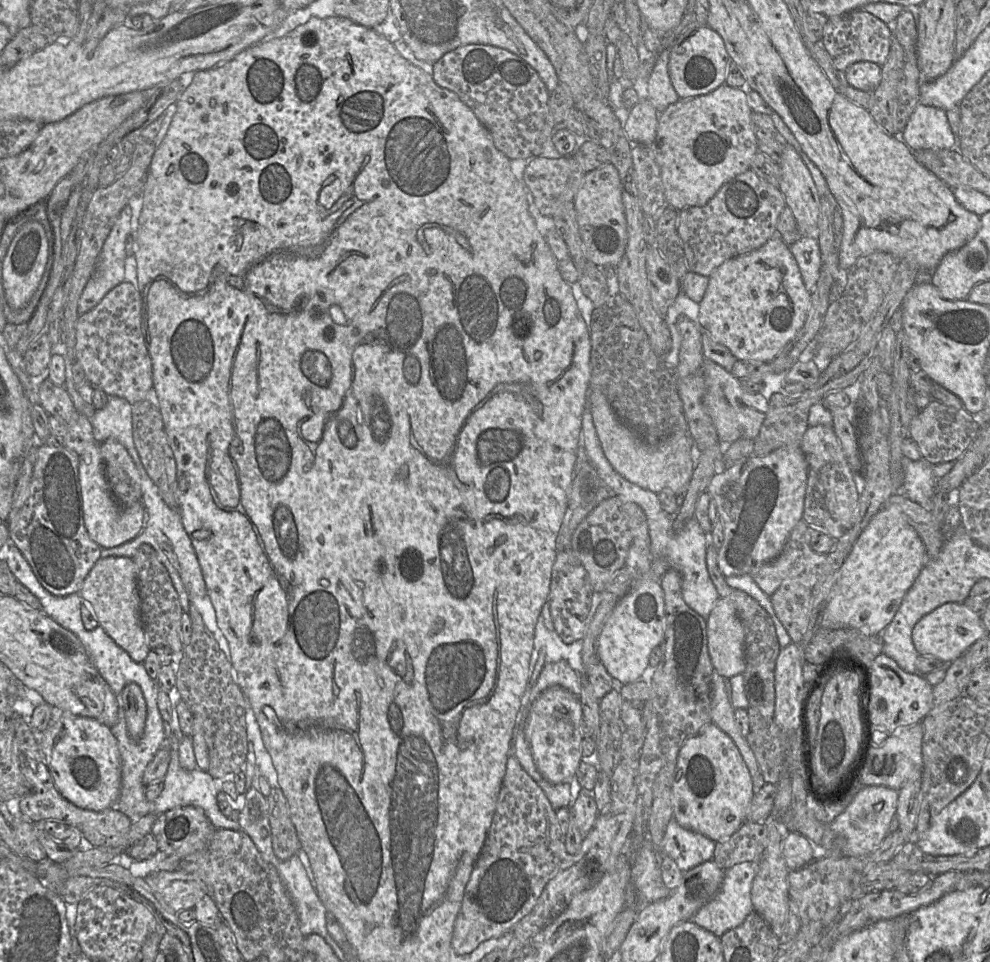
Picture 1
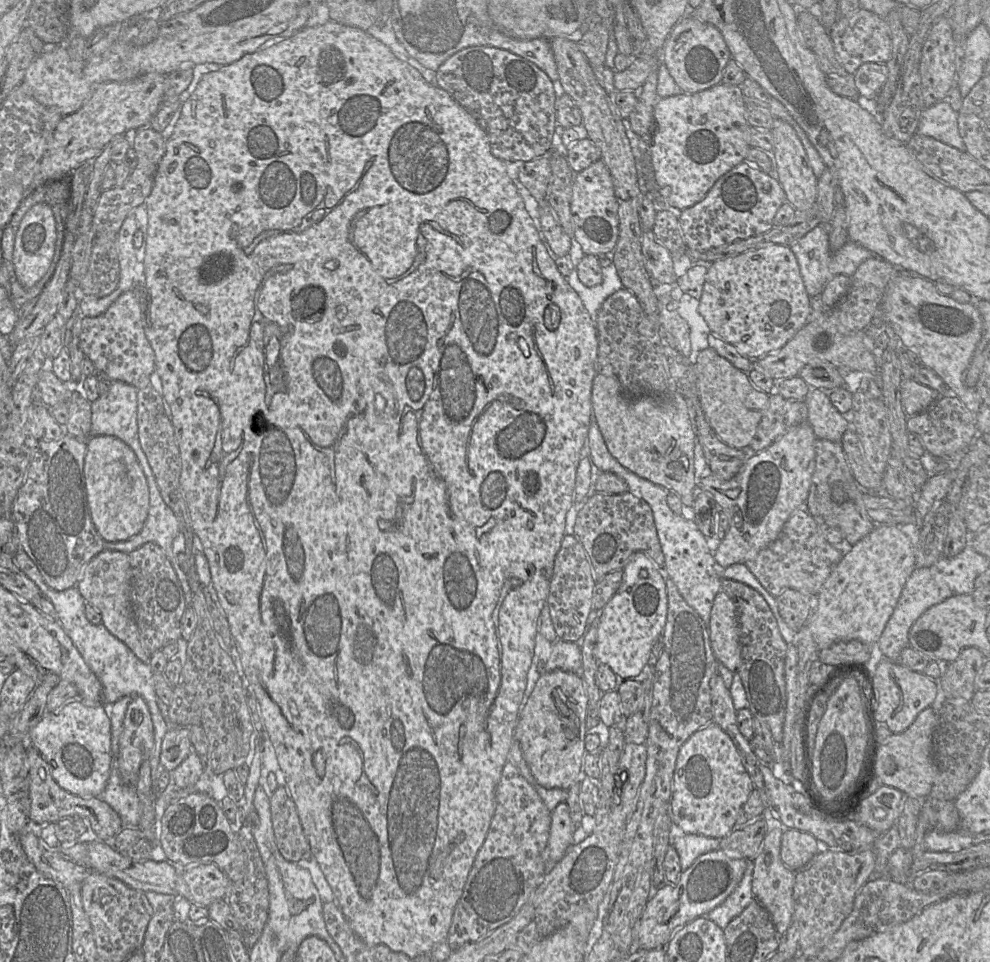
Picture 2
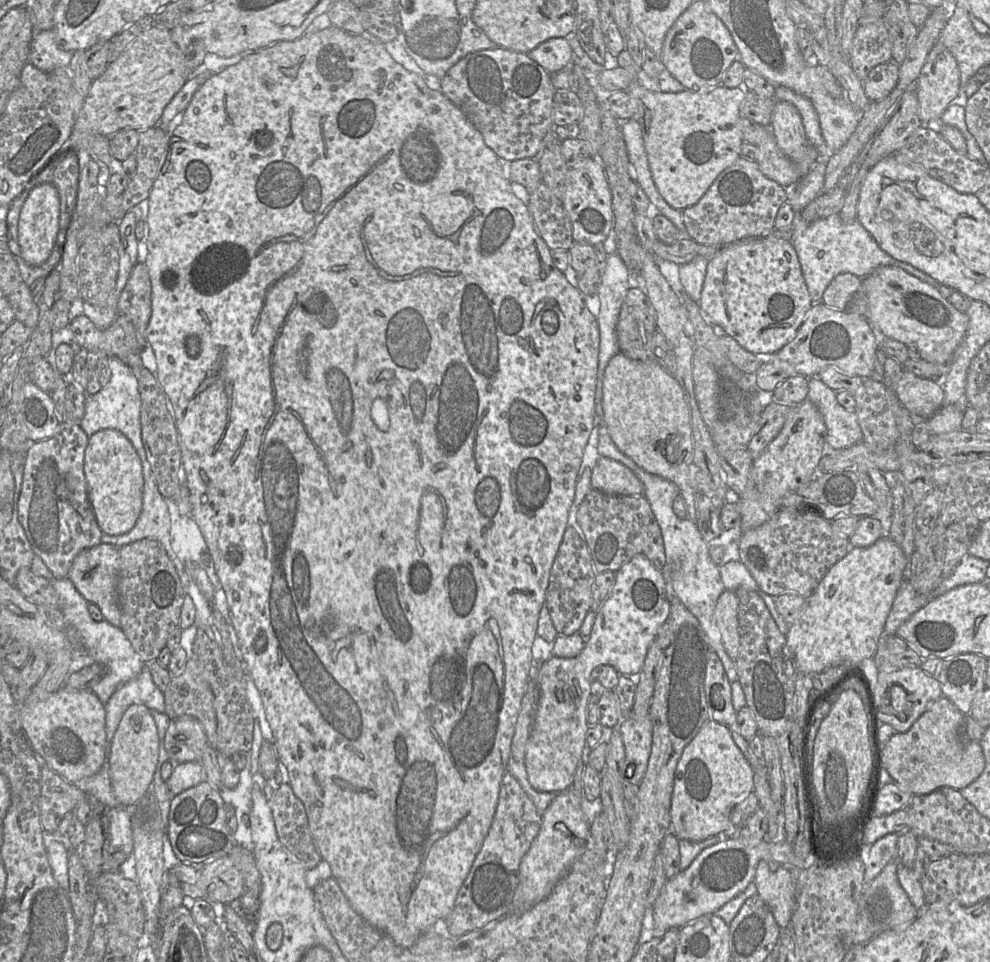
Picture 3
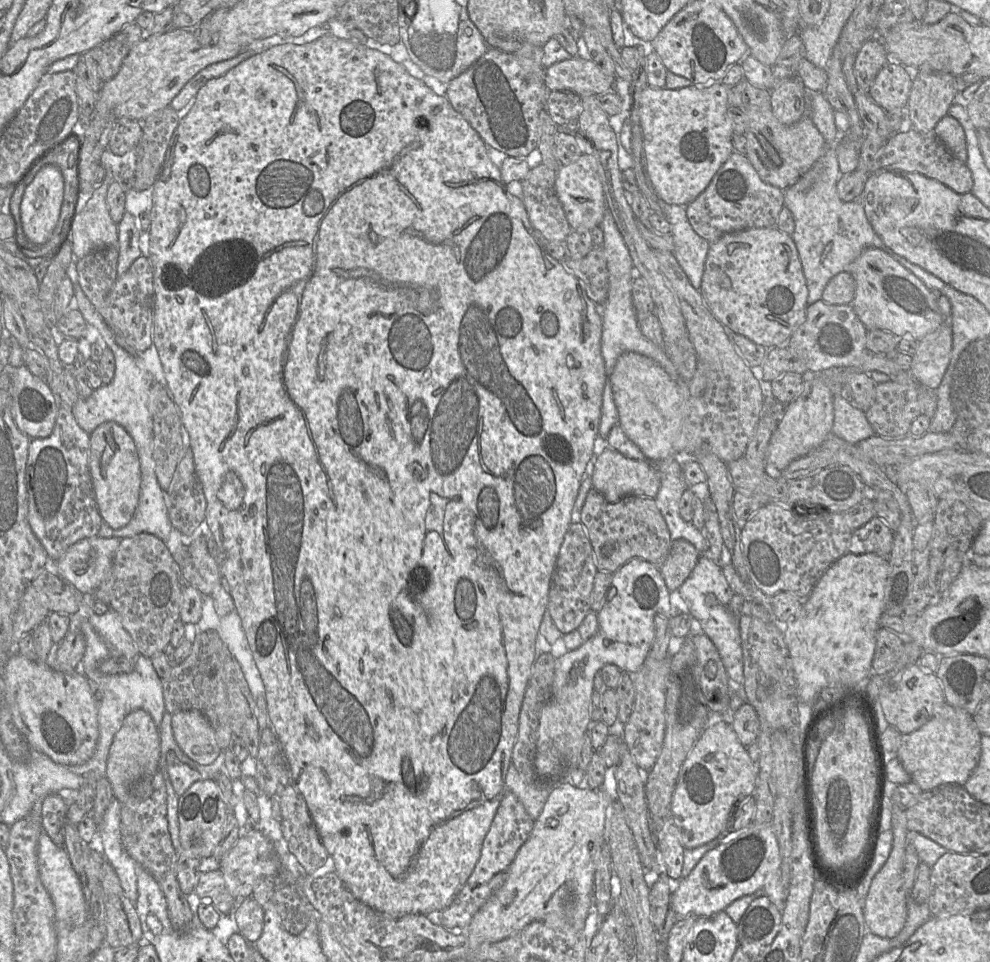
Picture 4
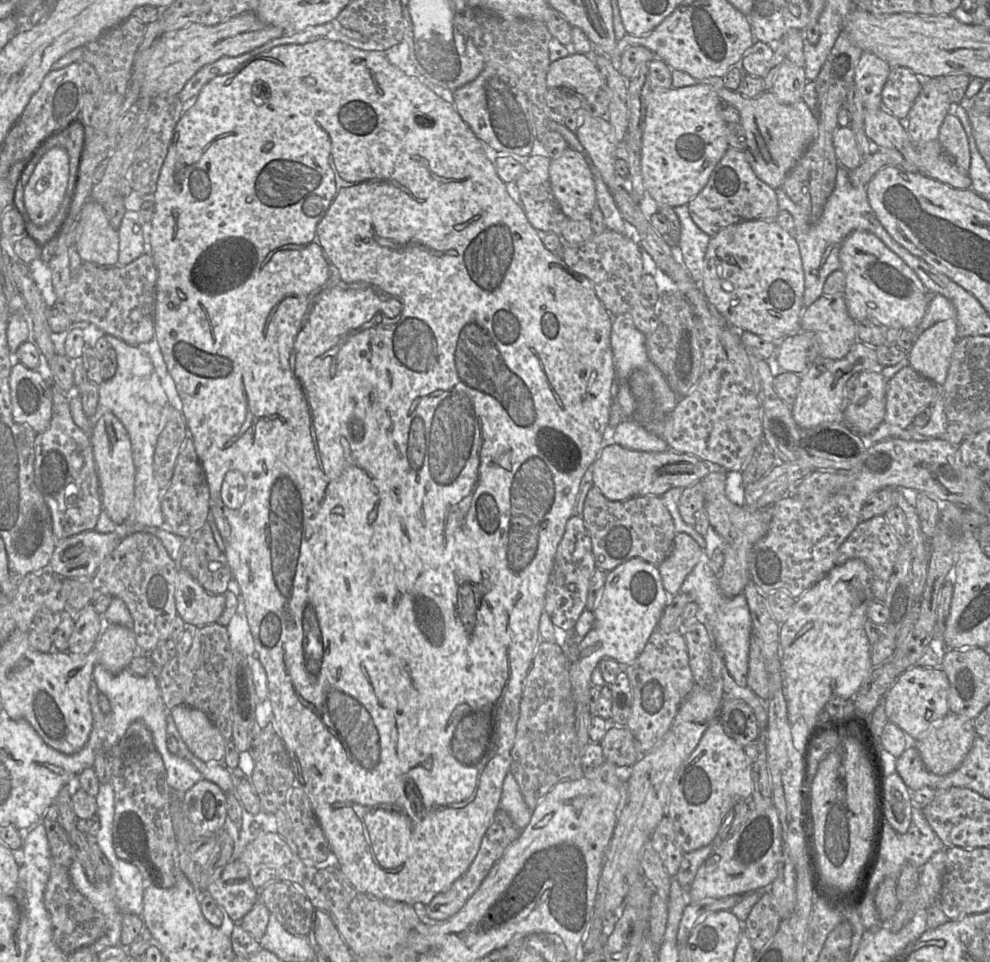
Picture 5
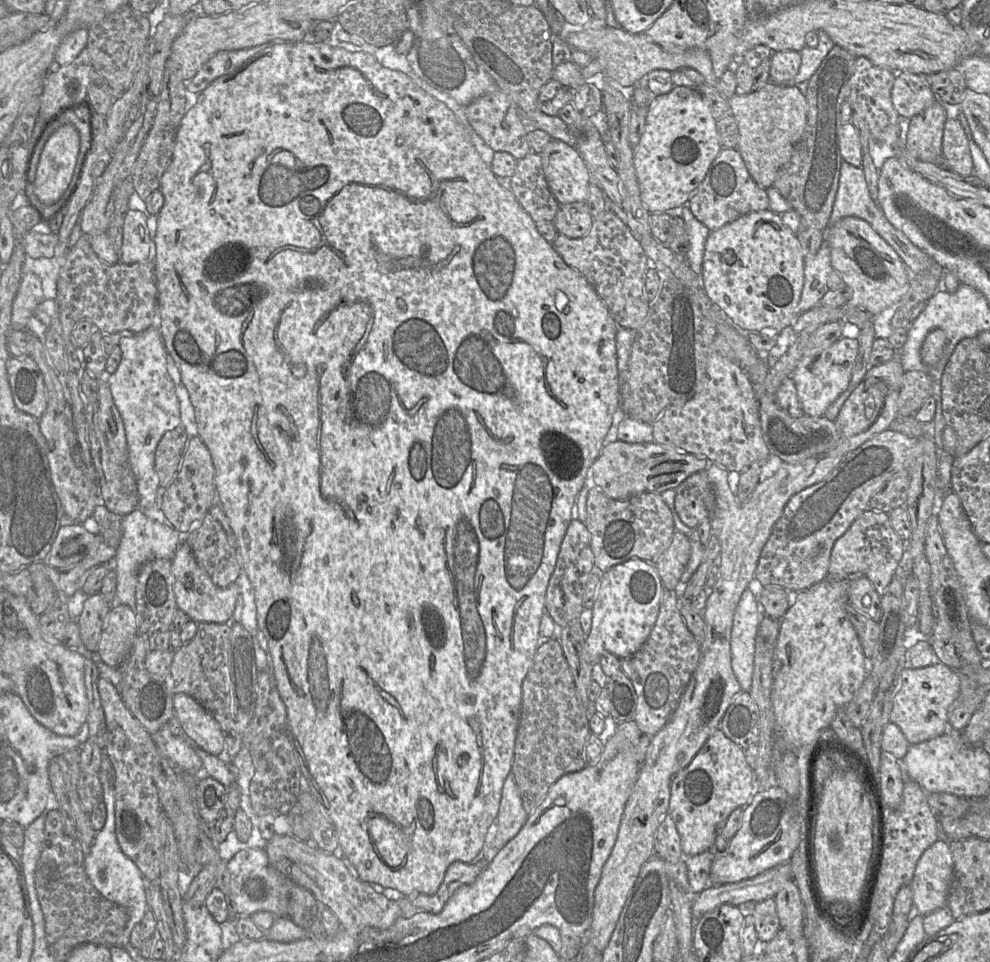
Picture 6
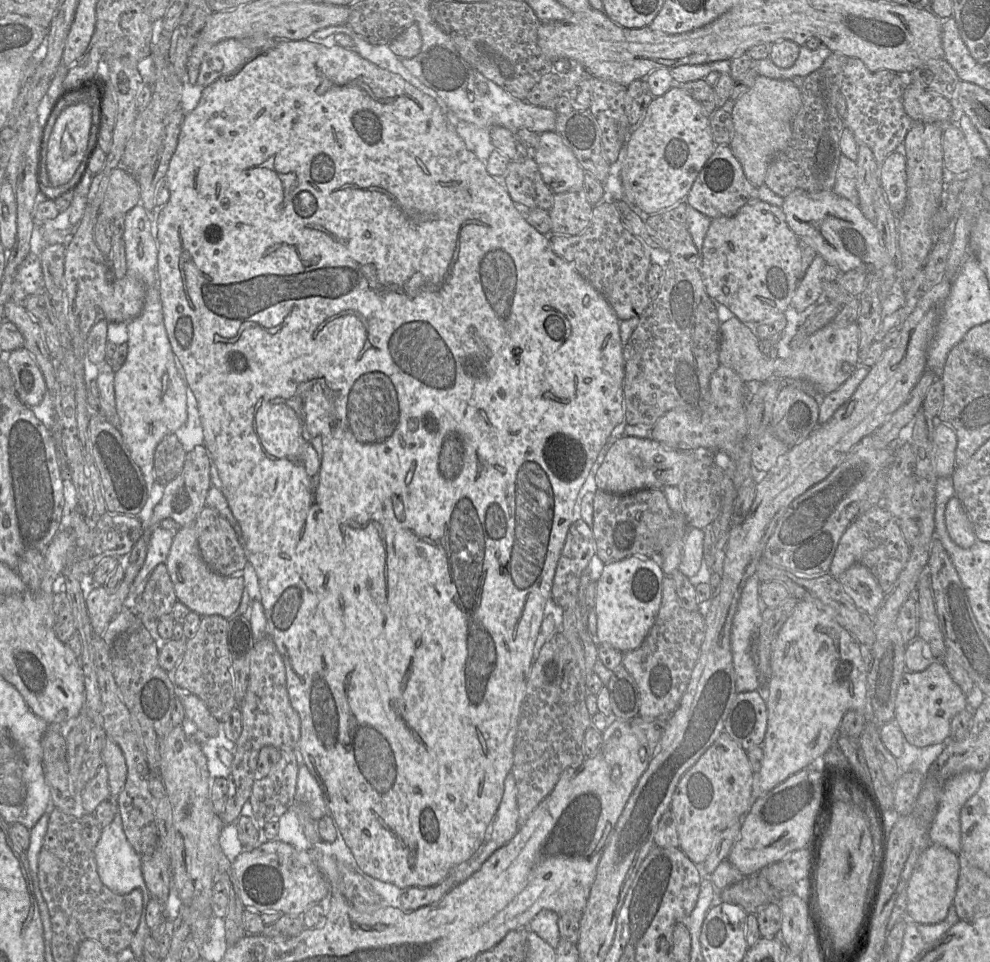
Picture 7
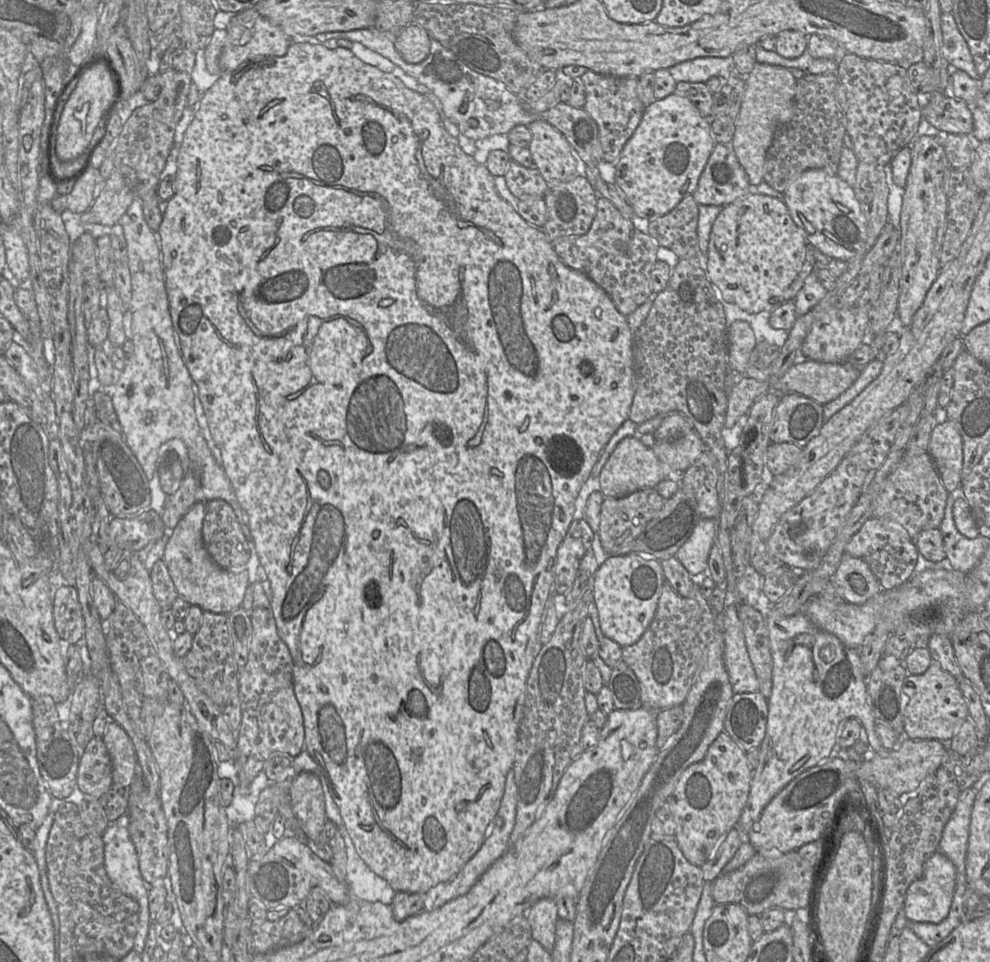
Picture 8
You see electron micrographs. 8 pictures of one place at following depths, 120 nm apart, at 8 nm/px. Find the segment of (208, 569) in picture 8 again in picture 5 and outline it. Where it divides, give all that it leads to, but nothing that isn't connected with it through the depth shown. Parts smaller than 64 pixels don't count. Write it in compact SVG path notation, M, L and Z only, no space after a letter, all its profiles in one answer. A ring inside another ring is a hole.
M179 568L175 602L178 615L187 624L201 627L216 623L225 608L225 594L207 592L189 573Z

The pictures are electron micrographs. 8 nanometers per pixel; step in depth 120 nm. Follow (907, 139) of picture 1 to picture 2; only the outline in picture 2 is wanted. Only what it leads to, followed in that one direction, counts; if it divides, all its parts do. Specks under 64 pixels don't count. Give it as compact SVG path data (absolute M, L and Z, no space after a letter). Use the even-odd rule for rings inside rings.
M940 101L922 111L916 134L932 137L960 151L966 151L958 130L958 113L947 101Z

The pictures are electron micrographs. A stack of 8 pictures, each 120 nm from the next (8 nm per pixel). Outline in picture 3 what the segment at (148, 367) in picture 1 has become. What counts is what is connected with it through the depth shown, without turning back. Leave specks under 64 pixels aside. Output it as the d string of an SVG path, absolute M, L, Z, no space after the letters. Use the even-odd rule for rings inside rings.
M79 315L71 320L69 328L72 334L71 344L76 344L99 355L117 357L126 364L129 356L141 355L147 345L146 340L140 337L134 325L122 315L118 315L113 324L106 329L98 328L88 317Z

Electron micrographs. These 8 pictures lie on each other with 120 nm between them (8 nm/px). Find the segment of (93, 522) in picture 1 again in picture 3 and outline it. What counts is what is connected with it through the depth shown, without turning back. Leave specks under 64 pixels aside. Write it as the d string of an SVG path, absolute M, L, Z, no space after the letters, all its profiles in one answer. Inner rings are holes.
M104 429L88 438L84 456L87 493L96 521L104 534L128 533L142 511L144 478L140 458L130 440L114 429Z

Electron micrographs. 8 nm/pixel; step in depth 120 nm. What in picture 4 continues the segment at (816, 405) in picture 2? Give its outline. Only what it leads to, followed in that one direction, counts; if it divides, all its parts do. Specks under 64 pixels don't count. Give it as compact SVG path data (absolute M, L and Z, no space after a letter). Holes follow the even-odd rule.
M840 393L833 397L834 419L831 433L850 444L875 435L865 413L844 400Z

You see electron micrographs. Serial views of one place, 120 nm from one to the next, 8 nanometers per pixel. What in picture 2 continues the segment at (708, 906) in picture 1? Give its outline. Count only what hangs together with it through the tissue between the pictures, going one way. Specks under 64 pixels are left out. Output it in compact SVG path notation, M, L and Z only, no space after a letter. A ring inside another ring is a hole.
M753 864L748 866L735 890L706 917L724 930L755 898L752 893Z

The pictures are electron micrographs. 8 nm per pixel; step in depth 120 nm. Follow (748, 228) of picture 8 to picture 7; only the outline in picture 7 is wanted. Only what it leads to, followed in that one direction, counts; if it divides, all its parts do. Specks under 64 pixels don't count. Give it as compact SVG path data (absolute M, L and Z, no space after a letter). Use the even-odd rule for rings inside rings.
M760 199L750 201L733 216L712 219L703 243L700 272L711 298L726 306L744 324L768 324L784 317L797 289L801 274L799 238L790 229L781 207Z

